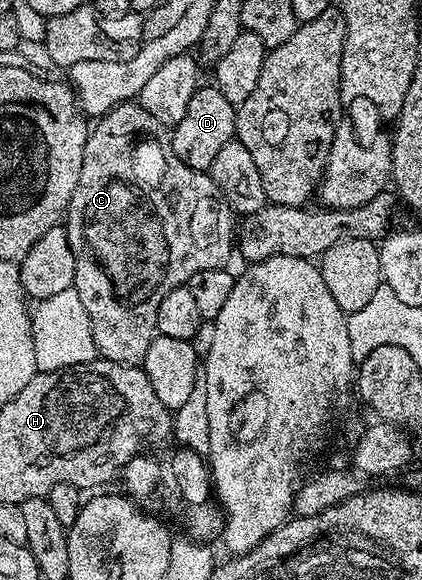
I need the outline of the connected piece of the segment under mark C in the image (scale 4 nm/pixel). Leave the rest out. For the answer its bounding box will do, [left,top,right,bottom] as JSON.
[64,101,236,367]

